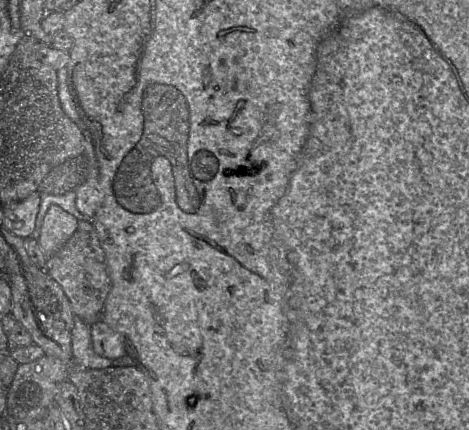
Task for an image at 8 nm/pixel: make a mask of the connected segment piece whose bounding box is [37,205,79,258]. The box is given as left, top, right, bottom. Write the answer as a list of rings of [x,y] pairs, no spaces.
[[[51,205],[44,216],[38,244],[46,258],[55,254],[74,234],[78,220],[58,205]]]

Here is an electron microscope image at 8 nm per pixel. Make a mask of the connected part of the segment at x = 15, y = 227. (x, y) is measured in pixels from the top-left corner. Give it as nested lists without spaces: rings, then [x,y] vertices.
[[[38,192],[26,199],[1,207],[1,218],[5,228],[15,236],[31,238],[39,212],[41,195]]]

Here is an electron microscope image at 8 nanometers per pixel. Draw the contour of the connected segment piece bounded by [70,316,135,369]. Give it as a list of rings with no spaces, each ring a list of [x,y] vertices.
[[[77,316],[74,318],[70,333],[73,361],[77,366],[90,369],[102,369],[112,365],[135,366],[134,360],[128,354],[118,360],[111,360],[96,354],[92,345],[90,326]]]

